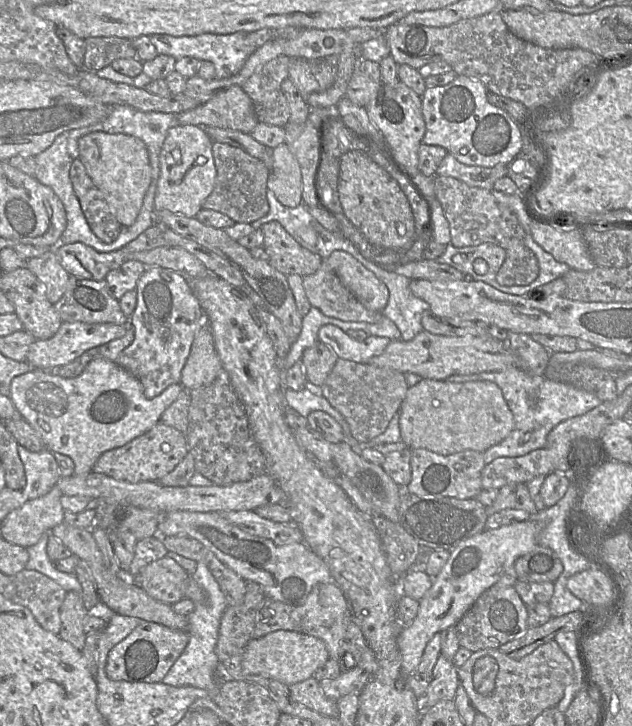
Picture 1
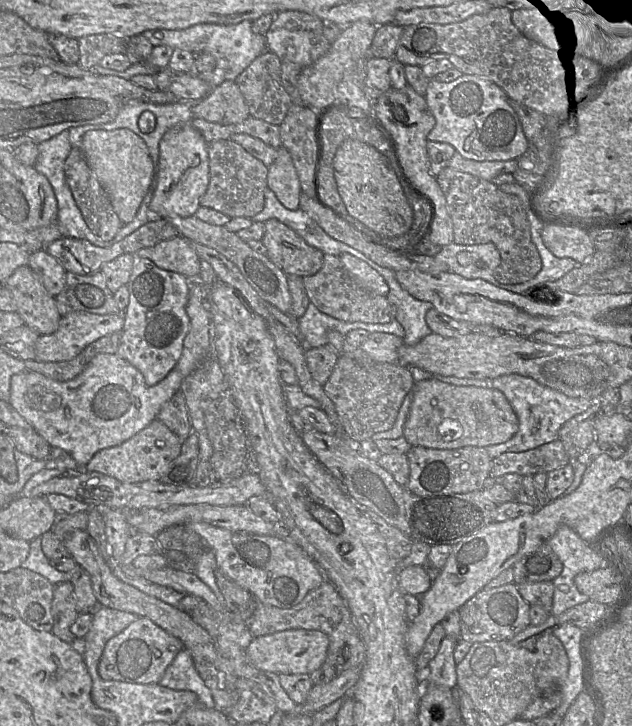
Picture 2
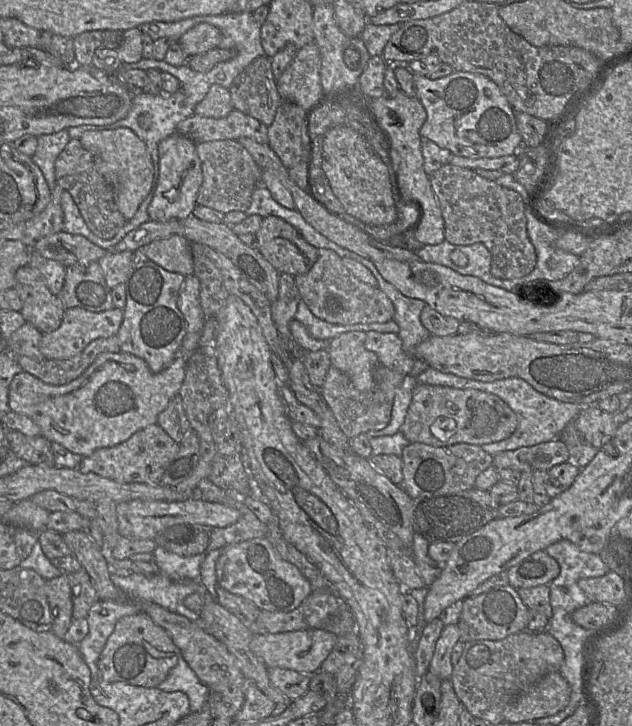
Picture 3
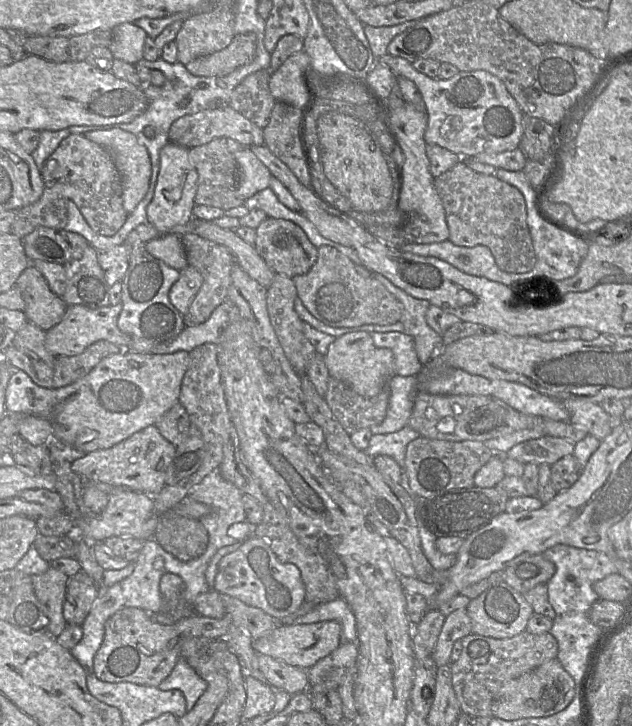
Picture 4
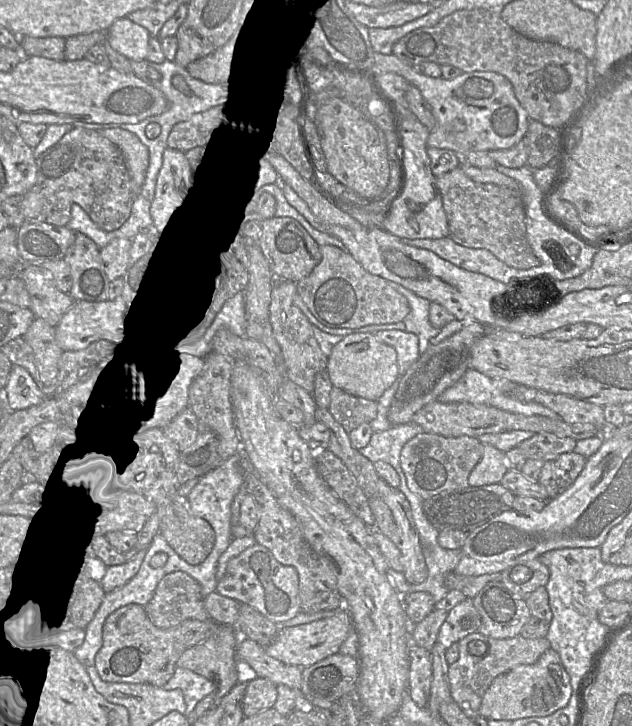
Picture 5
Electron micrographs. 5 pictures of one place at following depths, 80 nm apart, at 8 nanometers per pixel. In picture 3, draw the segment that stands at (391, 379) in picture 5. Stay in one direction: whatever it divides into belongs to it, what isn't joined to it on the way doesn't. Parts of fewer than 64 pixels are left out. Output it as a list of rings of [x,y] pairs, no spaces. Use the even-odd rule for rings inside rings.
[[[346,332],[331,339],[326,347],[331,365],[346,374],[362,392],[372,389],[373,372],[380,365],[377,355],[365,348],[365,339],[366,332]]]

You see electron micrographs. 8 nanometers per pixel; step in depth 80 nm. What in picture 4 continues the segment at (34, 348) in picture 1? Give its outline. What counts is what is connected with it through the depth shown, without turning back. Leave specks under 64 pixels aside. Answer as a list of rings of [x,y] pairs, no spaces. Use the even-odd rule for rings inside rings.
[[[122,303],[101,308],[89,308],[82,305],[68,306],[61,322],[46,332],[45,348],[56,357],[76,356],[95,342],[105,340],[126,350],[131,343],[131,337],[118,327],[121,312]]]

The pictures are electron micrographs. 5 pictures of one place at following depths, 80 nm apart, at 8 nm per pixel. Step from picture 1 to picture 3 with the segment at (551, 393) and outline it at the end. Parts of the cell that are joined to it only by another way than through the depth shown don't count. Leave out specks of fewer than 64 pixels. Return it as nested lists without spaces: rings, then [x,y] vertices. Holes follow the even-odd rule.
[[[428,367],[419,374],[416,379],[417,382],[421,384],[447,386],[457,389],[476,389],[488,392],[498,396],[515,412],[518,418],[518,426],[510,437],[499,442],[481,445],[482,449],[492,456],[500,452],[516,450],[521,447],[531,447],[559,438],[562,430],[575,420],[582,409],[582,406],[578,404],[561,402],[557,399],[548,397],[538,392],[528,382],[518,377],[483,382],[459,377],[451,373],[444,373],[435,368]]]

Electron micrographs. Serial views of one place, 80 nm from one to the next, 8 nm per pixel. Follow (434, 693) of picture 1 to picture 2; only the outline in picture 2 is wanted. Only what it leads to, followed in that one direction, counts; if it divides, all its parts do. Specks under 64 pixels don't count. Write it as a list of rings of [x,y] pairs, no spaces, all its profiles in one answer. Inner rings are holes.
[[[445,636],[441,641],[439,650],[431,660],[428,684],[453,689],[457,684],[456,664],[453,651],[457,640]]]

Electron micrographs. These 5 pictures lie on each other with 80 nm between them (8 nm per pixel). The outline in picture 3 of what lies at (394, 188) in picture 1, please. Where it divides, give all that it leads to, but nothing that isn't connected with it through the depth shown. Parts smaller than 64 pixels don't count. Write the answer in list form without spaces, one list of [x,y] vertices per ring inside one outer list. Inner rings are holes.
[[[337,126],[326,133],[322,170],[347,214],[372,226],[389,225],[396,221],[397,209],[387,166],[358,132]]]

